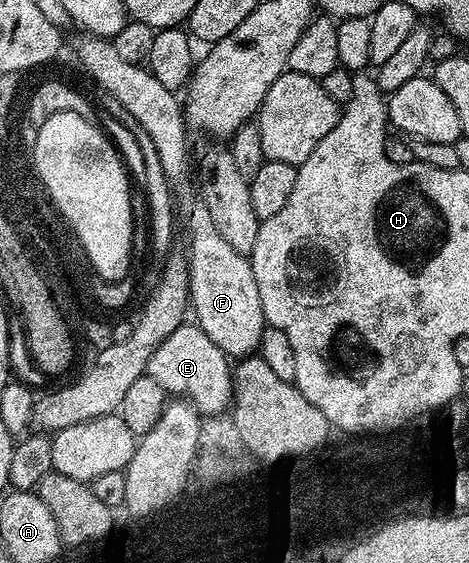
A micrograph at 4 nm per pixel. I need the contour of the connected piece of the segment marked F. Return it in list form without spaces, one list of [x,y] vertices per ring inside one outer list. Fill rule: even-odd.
[[[195,201],[188,207],[184,215],[184,227],[188,230],[188,298],[190,300],[190,311],[194,316],[197,327],[201,327],[229,357],[247,357],[259,348],[262,341],[262,333],[266,326],[264,314],[262,313],[262,297],[258,297],[258,281],[254,281],[252,272],[252,261],[249,256],[238,253],[238,249],[232,248],[218,229],[214,229],[214,221],[203,201]]]

